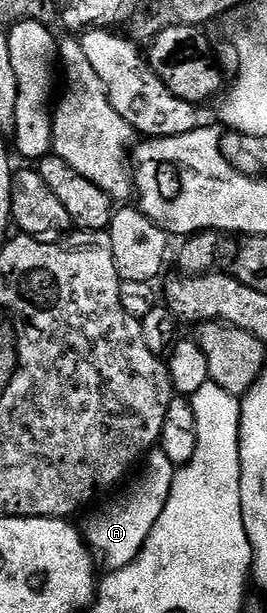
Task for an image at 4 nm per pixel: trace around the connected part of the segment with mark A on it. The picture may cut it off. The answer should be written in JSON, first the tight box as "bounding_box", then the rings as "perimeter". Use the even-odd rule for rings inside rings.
{"bounding_box":[83,448,175,571],"perimeter":[[[154,448],[144,458],[140,469],[133,490],[125,497],[125,505],[105,505],[98,513],[91,514],[89,522],[83,525],[83,536],[90,550],[109,571],[127,567],[136,559],[147,543],[147,535],[151,535],[151,527],[155,527],[159,515],[163,515],[163,507],[167,507],[167,499],[171,495],[175,467],[163,450]]]}

